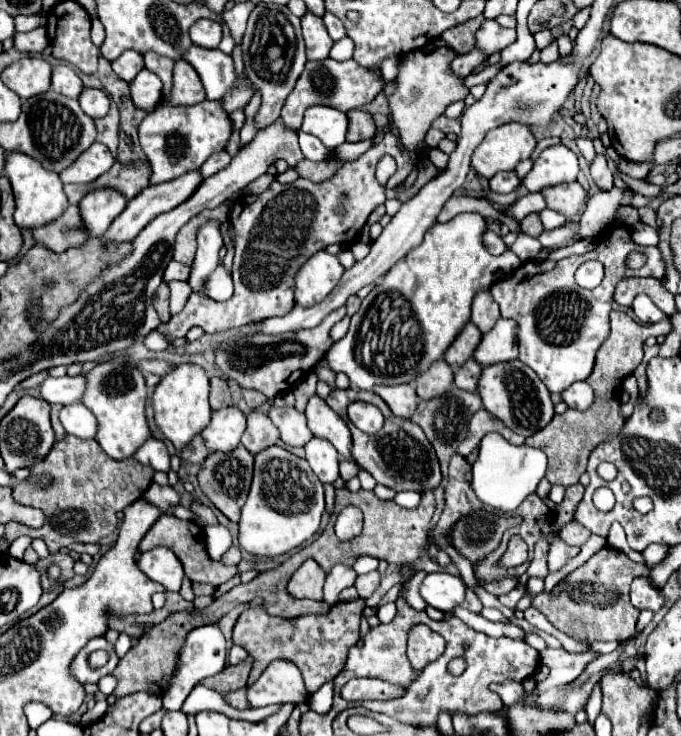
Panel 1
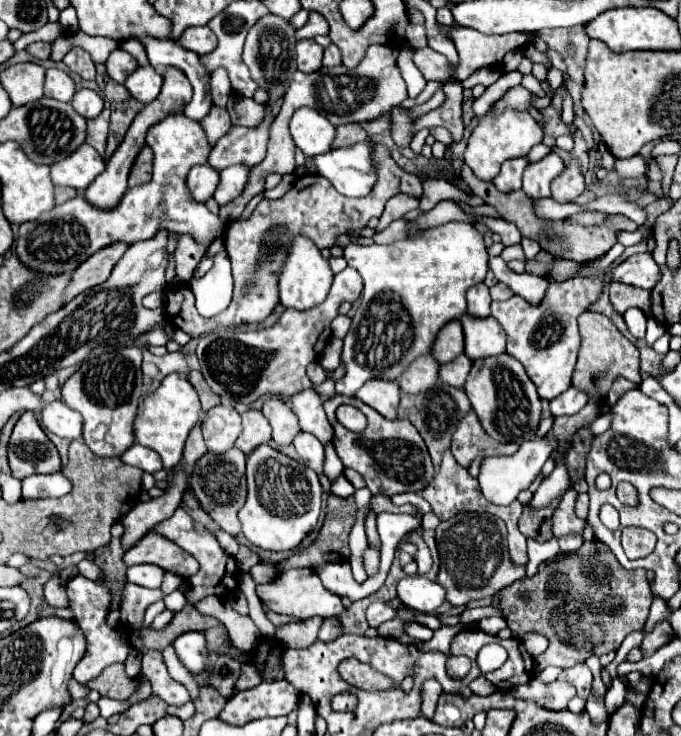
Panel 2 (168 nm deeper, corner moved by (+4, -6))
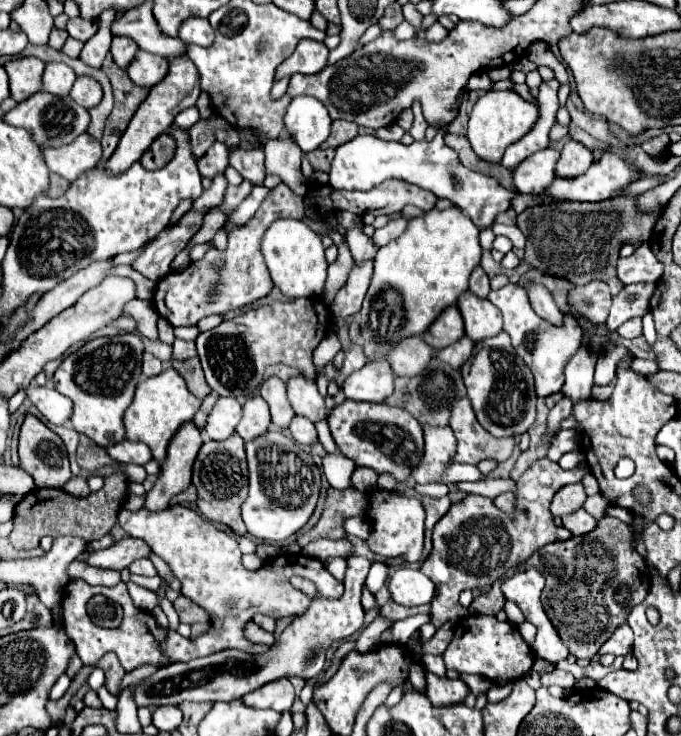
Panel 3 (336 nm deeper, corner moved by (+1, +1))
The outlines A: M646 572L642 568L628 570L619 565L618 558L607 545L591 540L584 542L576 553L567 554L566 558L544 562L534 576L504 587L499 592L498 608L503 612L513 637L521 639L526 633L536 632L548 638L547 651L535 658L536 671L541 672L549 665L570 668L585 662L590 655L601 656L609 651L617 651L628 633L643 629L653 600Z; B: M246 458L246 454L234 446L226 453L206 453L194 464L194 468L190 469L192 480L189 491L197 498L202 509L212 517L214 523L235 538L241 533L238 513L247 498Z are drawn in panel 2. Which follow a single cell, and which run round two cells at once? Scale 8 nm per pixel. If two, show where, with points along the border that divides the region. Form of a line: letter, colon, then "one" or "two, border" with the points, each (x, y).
A: one
B: one

